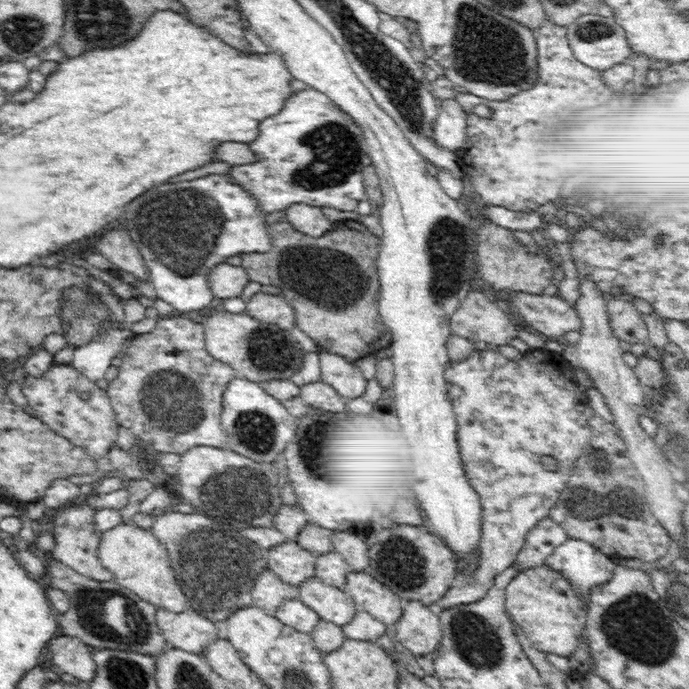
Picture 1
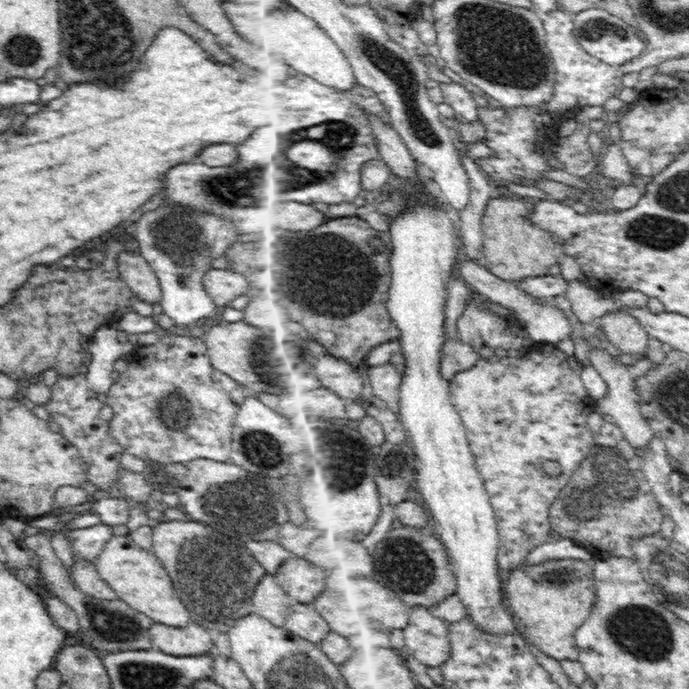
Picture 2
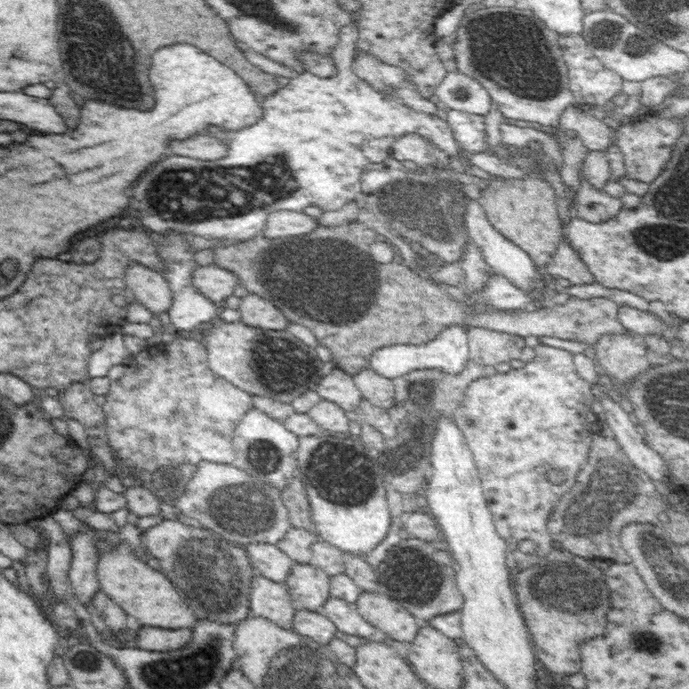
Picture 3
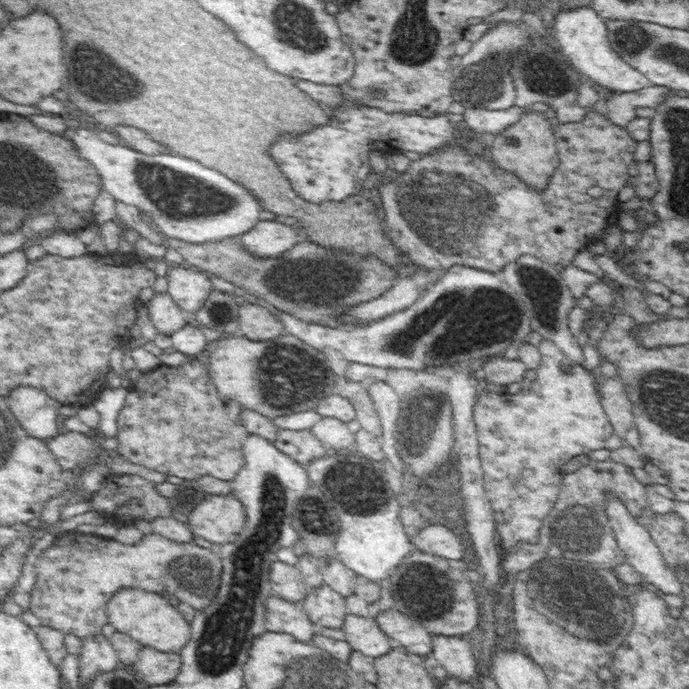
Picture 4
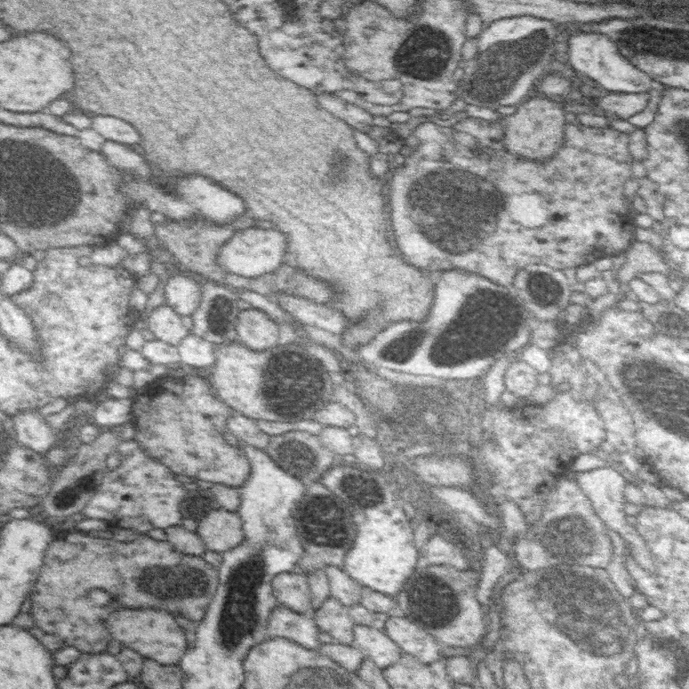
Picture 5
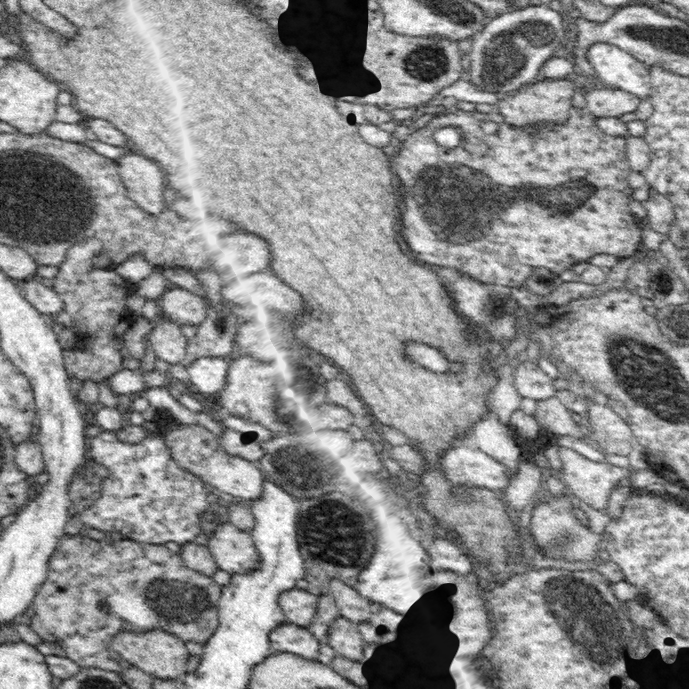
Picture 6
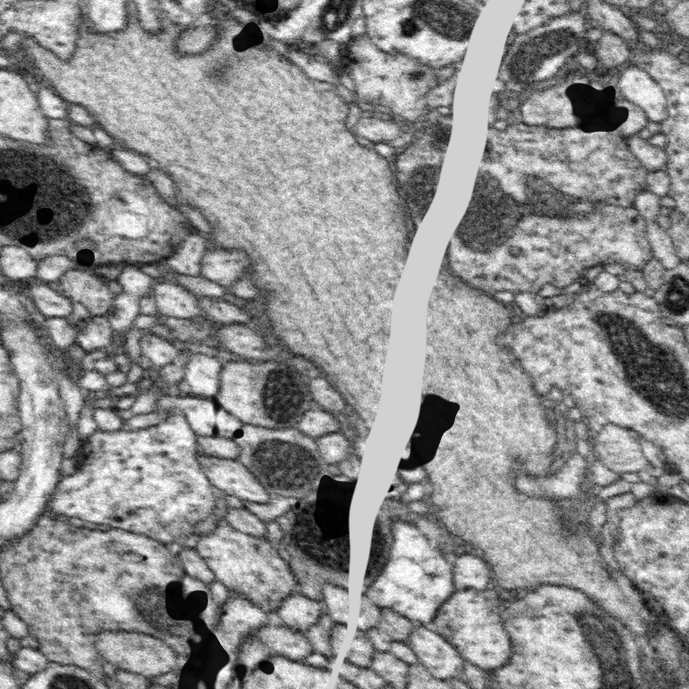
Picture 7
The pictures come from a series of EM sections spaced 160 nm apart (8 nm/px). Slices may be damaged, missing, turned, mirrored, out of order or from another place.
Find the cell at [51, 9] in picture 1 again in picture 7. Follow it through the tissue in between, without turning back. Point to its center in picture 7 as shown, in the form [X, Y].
[8, 106]

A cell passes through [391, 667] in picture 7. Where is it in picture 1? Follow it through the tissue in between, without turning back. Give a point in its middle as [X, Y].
[331, 604]

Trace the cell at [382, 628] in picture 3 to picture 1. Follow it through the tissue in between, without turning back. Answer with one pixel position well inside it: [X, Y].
[368, 594]

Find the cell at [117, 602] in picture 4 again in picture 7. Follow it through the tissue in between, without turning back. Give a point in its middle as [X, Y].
[142, 654]

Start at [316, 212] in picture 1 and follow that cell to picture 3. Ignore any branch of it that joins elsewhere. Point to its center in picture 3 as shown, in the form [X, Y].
[281, 224]

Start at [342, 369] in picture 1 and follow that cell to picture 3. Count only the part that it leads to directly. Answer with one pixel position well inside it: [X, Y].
[338, 386]

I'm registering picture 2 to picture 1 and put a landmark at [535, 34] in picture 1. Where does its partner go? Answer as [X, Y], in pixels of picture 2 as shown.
[534, 29]

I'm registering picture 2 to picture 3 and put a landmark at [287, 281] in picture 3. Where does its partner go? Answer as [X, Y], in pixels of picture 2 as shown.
[284, 277]

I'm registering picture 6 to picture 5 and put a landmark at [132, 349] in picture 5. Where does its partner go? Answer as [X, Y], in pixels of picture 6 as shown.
[135, 355]

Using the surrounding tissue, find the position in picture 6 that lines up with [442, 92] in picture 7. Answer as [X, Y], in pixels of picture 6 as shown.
[457, 91]

